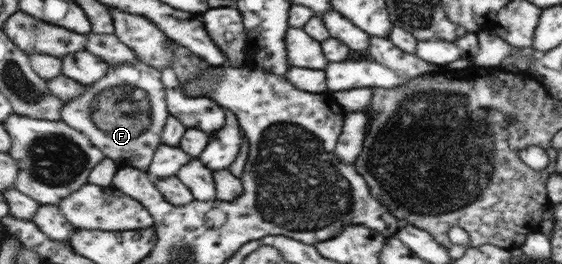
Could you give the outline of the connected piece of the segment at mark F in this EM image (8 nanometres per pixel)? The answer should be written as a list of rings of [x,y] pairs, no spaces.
[[[140,59],[131,63],[110,65],[102,78],[85,85],[85,91],[80,96],[64,102],[60,112],[61,120],[68,126],[83,132],[96,148],[117,164],[147,172],[154,151],[160,146],[161,134],[170,116],[166,103],[166,91],[161,81],[161,71]]]

